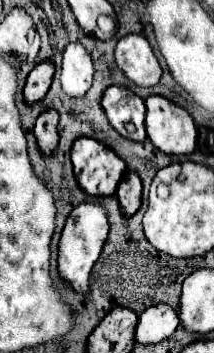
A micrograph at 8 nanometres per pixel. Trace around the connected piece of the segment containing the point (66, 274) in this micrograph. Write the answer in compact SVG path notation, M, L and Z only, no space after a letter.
M79 204L77 208L73 208L73 212L69 214L61 240L59 240L59 260L57 260L57 268L59 268L59 276L79 294L89 294L89 276L91 270L101 254L101 248L105 244L105 238L109 234L109 222L107 222L107 214L101 206L97 204Z

